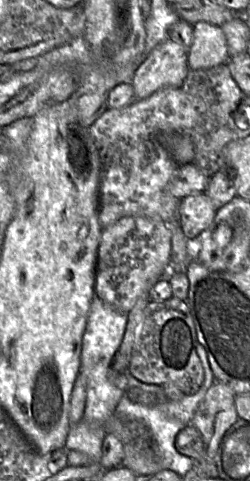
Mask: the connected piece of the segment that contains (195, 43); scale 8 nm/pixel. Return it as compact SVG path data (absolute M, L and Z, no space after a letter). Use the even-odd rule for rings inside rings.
M198 22L193 26L192 45L188 51L189 69L209 69L225 64L229 58L228 45L221 26L207 22Z

